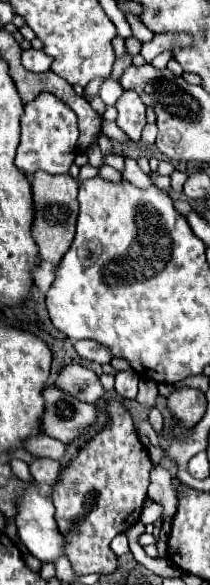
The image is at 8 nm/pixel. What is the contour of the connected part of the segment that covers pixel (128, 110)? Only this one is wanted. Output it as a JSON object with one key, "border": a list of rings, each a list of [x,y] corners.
{"border":[[[124,91],[122,97],[116,101],[118,109],[118,127],[132,139],[140,141],[140,133],[146,125],[146,105],[138,99],[134,91]]]}

